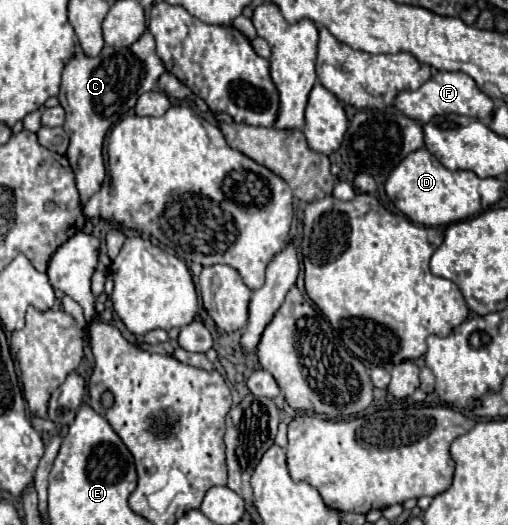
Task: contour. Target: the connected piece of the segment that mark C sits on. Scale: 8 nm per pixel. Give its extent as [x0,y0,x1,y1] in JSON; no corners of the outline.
[58,30,166,204]

